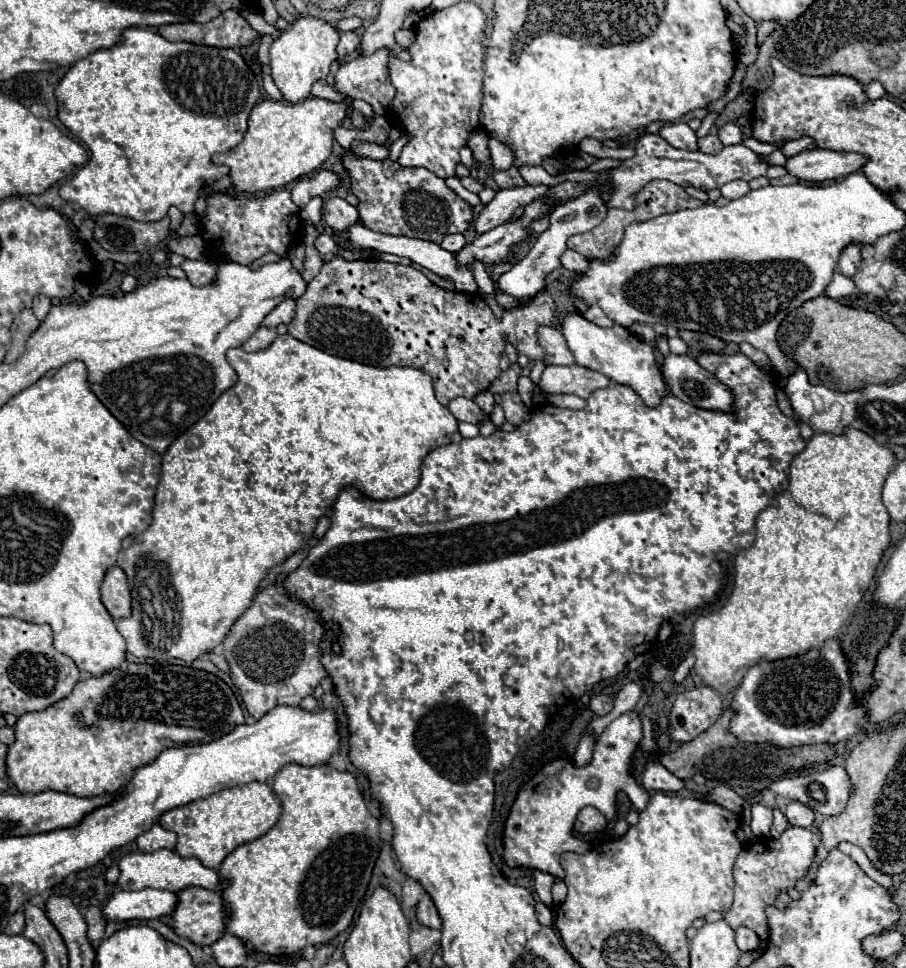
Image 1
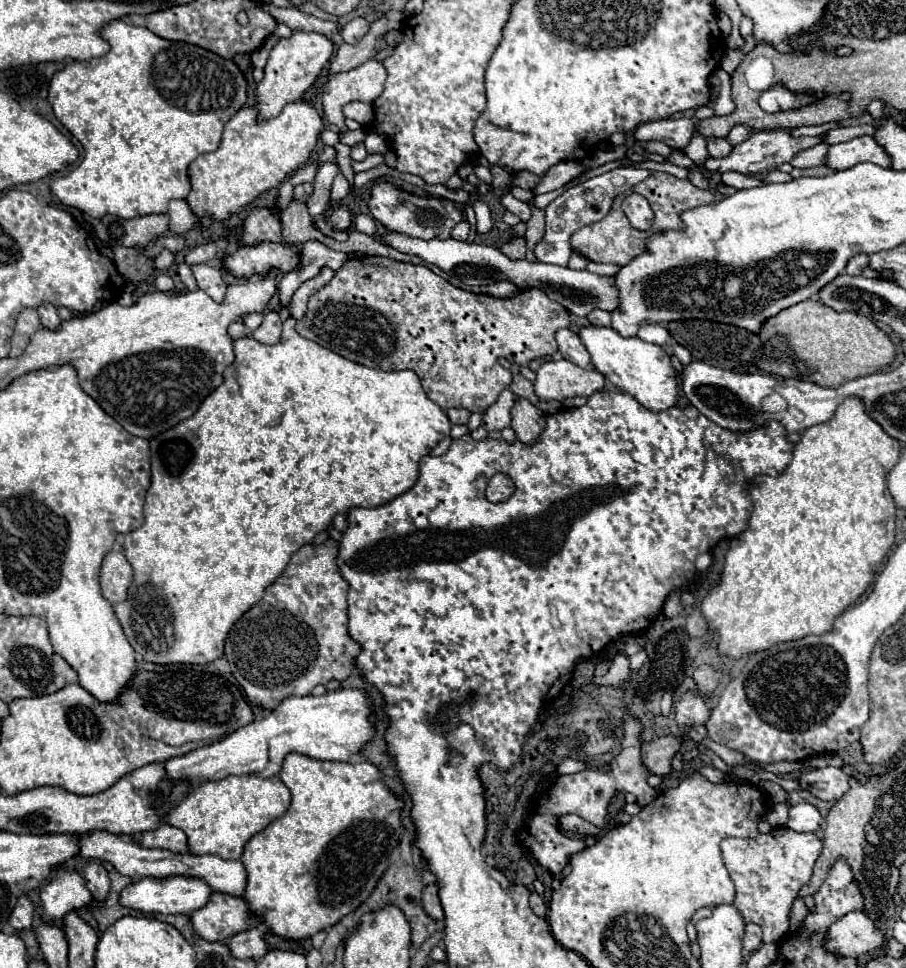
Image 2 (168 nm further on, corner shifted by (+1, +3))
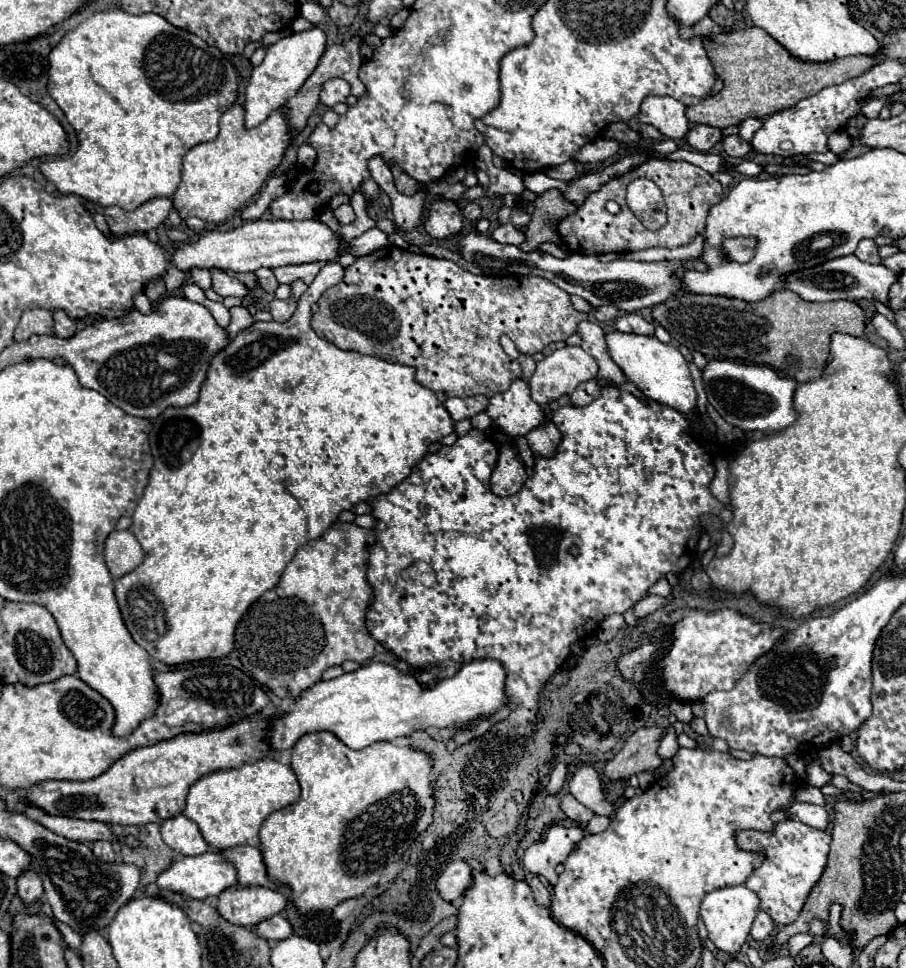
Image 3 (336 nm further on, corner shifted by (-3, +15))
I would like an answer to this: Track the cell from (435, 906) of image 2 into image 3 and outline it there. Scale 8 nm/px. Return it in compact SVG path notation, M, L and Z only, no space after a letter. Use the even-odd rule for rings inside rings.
M454 861L452 865L448 865L436 881L440 897L450 903L460 899L466 893L466 889L472 885L472 871L474 869L464 861Z

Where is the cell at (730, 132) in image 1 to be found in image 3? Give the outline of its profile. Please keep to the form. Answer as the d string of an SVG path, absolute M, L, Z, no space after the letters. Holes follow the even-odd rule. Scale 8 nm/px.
M746 119L740 123L740 129L738 129L738 135L744 139L744 141L752 141L754 133L762 127L762 121L760 119Z

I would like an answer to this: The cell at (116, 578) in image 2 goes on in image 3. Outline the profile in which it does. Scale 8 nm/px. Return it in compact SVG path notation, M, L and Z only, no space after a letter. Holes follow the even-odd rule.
M112 531L104 543L104 559L114 577L120 577L140 565L144 551L130 531Z

